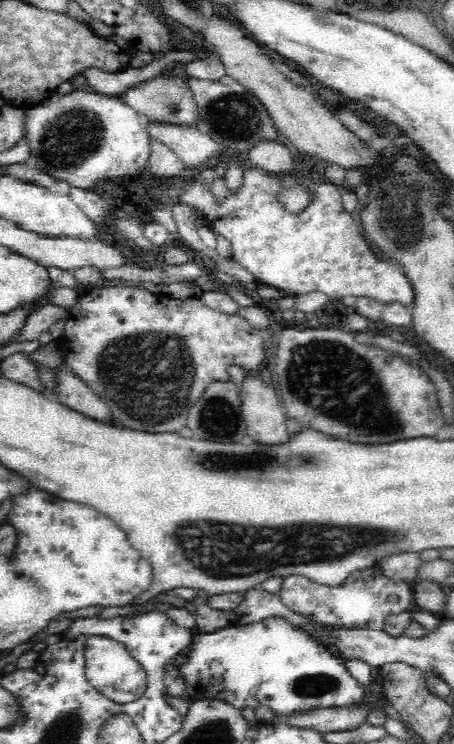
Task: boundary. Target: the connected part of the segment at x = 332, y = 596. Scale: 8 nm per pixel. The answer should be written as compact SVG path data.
M374 565L351 572L337 585L320 584L306 576L286 576L279 595L290 612L307 622L381 630L383 616L410 610L415 600L411 586L410 582L386 578Z

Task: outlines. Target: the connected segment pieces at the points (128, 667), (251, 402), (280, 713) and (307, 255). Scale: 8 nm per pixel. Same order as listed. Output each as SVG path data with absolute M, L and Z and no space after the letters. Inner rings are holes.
M90 636L85 644L85 675L94 688L117 704L140 698L146 688L146 674L119 642L105 636Z
M257 376L244 380L240 388L241 415L247 428L247 440L264 446L282 446L290 441L292 433L286 428L288 416L281 406L278 393L272 385L267 386Z
M271 617L260 622L238 624L221 628L216 632L194 631L188 644L183 648L182 662L176 666L178 678L184 682L178 700L192 707L200 700L217 700L240 713L242 710L256 712L258 708L268 708L278 723L287 723L295 717L320 709L334 709L356 704L364 696L364 685L350 675L346 660L342 655L330 652L326 647L296 632L286 620Z
M244 170L242 188L237 195L226 197L220 205L214 203L214 198L207 188L202 188L199 182L182 188L178 185L172 187L160 187L154 184L155 189L170 190L172 198L178 198L200 213L199 220L209 226L214 233L223 235L232 245L231 258L236 260L244 269L252 273L257 282L268 283L272 286L282 287L283 290L298 292L300 297L321 291L332 299L344 299L345 297L368 297L382 305L398 304L408 309L414 307L416 292L414 283L409 278L406 270L396 262L386 257L379 248L371 245L362 230L356 226L354 218L342 207L340 193L334 184L323 183L316 185L316 194L312 204L296 216L286 214L282 207L273 199L273 194L284 187L296 183L312 183L310 179L292 177L291 173L284 176L267 174L263 170Z

